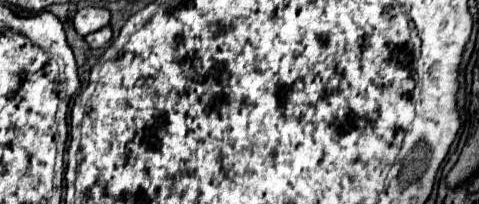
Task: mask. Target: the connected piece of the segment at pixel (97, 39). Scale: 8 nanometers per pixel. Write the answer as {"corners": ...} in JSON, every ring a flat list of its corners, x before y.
{"corners":[[106,25,104,29,98,29,98,31,94,31,94,33,88,33,84,39,86,39,86,43,88,43,92,49,106,47,106,45,110,43,110,39,112,39,112,27]]}

